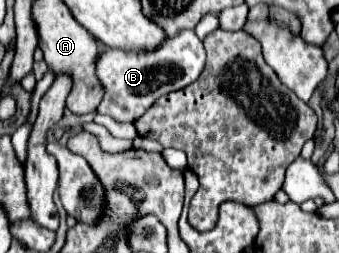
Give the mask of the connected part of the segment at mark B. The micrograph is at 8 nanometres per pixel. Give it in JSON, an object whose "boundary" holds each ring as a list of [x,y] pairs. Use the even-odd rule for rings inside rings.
{"boundary":[[[181,30],[173,38],[165,38],[157,50],[123,52],[119,48],[109,48],[97,60],[97,78],[105,90],[97,112],[107,114],[117,122],[135,122],[155,104],[155,100],[195,82],[203,66],[203,42],[193,30]]]}

